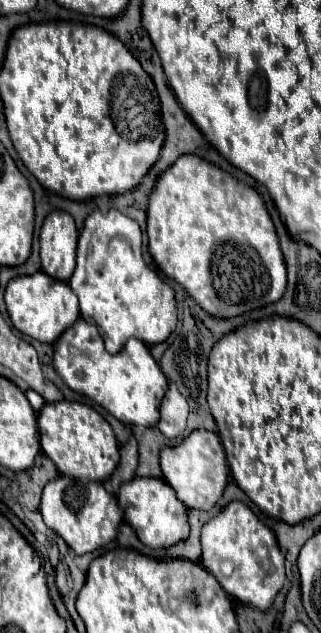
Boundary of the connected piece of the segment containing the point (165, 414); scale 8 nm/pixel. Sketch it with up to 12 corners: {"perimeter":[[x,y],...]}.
{"perimeter":[[170,384],[158,430],[168,438],[184,434],[188,404]]}

